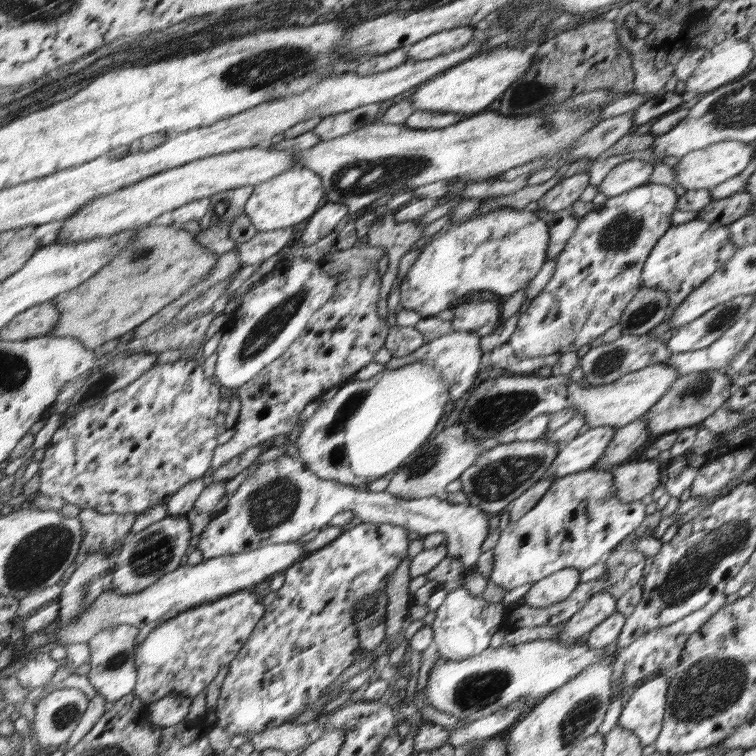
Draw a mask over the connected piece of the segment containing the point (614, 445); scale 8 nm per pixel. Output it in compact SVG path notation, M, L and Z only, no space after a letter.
M646 415L632 421L626 426L618 426L614 433L612 442L608 444L606 452L598 458L594 464L595 470L611 470L622 462L628 460L646 440L648 440L648 419Z

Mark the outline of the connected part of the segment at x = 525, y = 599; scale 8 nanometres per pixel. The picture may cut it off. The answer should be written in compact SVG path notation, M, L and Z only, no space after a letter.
M566 567L532 584L532 588L530 588L530 590L528 590L528 592L526 592L526 594L524 594L524 596L522 596L522 598L520 598L520 600L512 607L515 607L516 605L530 605L533 607L544 608L556 604L556 602L562 602L562 600L570 596L570 593L578 586L578 584L580 584L580 570L574 567Z

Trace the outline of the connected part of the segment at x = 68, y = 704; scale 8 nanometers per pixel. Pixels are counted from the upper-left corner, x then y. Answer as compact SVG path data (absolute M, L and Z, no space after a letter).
M80 688L49 692L36 706L33 723L35 742L41 748L56 749L71 741L90 709L91 700Z

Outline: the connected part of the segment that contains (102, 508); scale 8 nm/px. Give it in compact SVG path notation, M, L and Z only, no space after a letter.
M179 359L177 362L172 362L172 364L152 366L150 372L143 374L142 378L139 378L138 381L128 386L128 388L111 394L92 408L80 411L59 427L56 436L46 445L45 457L40 462L39 472L42 473L42 495L48 495L49 497L59 496L68 501L68 503L82 505L85 509L96 509L104 514L140 514L154 507L154 505L166 504L184 485L195 481L196 478L200 478L210 468L212 454L215 454L214 448L218 446L214 416L218 414L218 404L222 400L220 388L222 388L222 385L216 384L214 377L206 378L202 374L202 366L198 364L197 360Z

